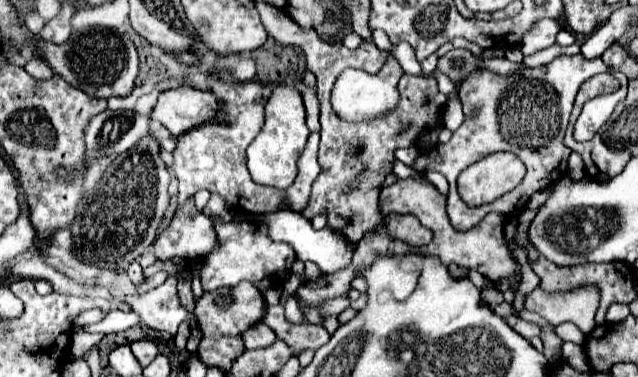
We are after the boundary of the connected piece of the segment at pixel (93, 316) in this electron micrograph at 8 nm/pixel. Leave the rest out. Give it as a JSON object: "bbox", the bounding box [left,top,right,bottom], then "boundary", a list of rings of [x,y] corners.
{"bbox":[72,309,105,332],"boundary":[[[92,309],[92,310],[86,310],[82,312],[74,321],[73,321],[73,327],[72,331],[75,332],[79,328],[91,324],[91,323],[97,323],[101,320],[103,320],[105,317],[105,314],[100,309]]]}

